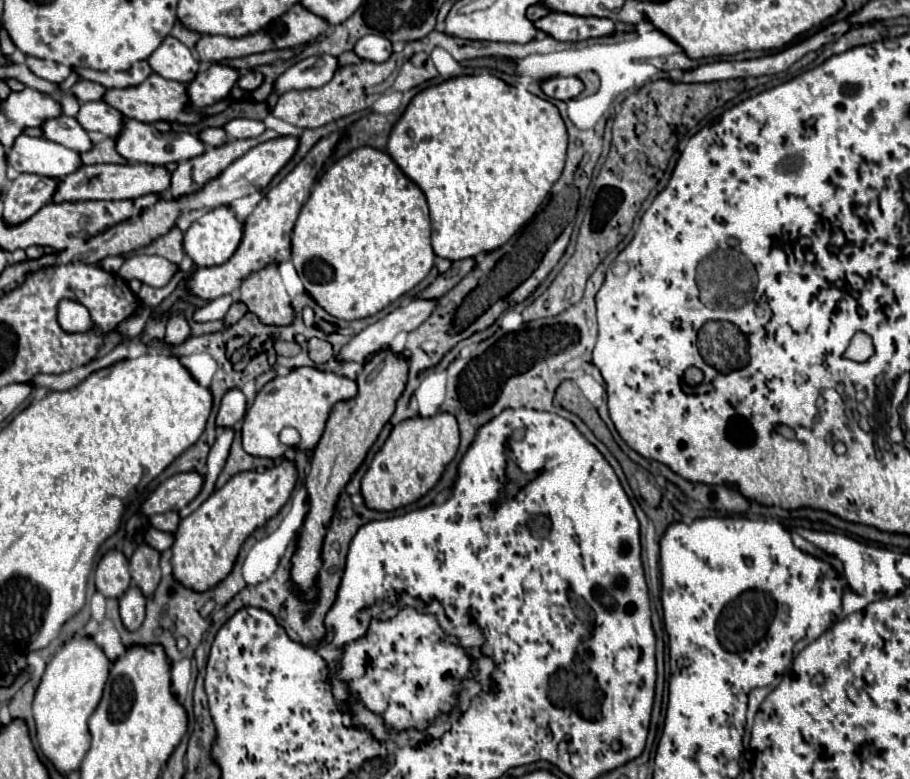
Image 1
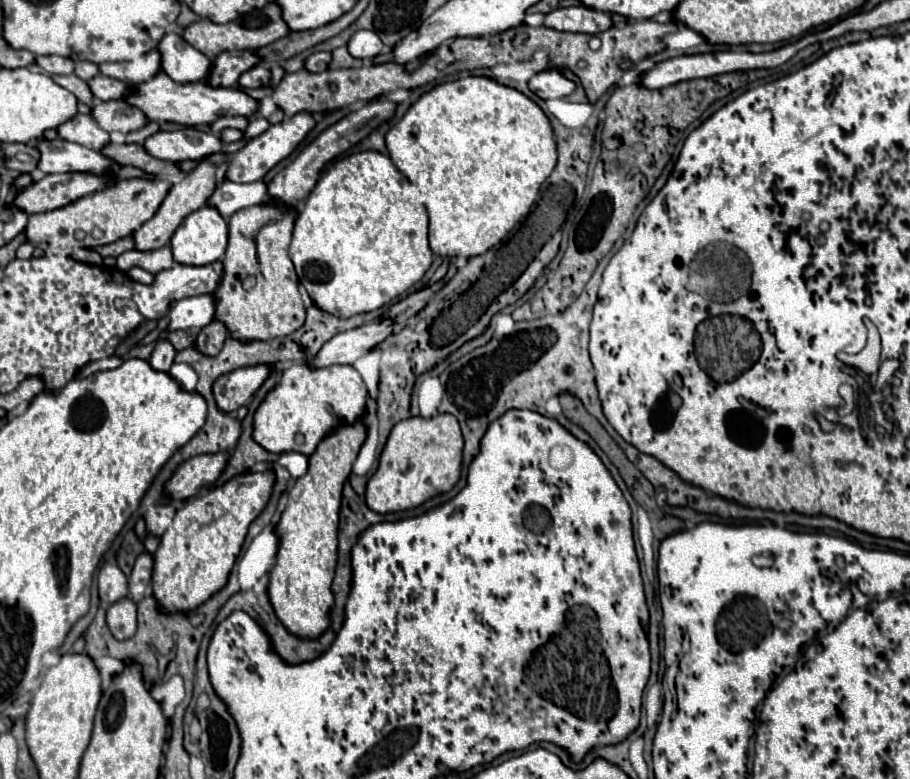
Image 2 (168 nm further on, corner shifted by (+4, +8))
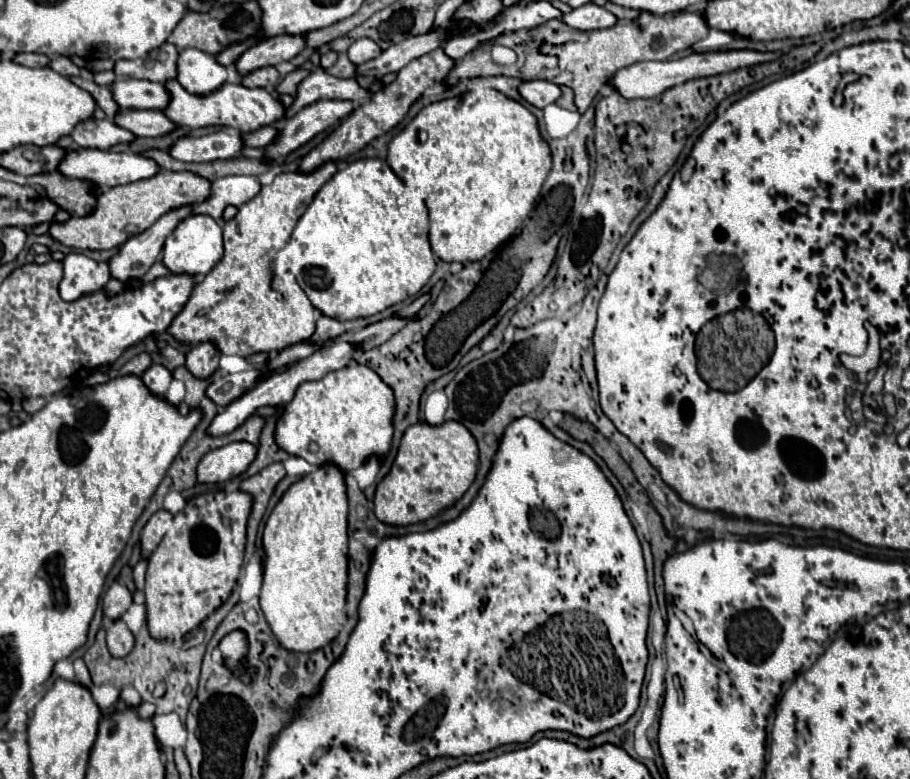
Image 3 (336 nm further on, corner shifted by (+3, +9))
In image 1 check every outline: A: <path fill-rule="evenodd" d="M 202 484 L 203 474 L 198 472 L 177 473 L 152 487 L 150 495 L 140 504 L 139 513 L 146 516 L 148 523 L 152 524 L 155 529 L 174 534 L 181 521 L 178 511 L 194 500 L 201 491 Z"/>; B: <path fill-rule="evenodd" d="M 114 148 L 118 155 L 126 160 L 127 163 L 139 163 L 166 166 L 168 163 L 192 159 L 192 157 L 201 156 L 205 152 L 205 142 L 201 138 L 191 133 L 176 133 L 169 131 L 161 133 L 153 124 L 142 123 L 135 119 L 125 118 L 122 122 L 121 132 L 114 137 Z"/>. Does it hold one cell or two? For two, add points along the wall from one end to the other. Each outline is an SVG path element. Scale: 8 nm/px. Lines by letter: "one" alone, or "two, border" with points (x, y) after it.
A: two, border (177, 512), (175, 510), (167, 510), (152, 514), (149, 518)
B: one

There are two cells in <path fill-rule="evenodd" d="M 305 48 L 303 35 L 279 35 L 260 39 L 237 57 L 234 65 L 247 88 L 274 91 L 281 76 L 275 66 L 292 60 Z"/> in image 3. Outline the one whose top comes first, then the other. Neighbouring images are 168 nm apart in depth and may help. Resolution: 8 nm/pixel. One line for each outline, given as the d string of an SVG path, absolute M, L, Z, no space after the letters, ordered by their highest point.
M279 35L260 39L237 57L234 65L239 76L266 66L292 60L305 48L303 35Z
M266 66L253 70L243 77L240 84L247 88L264 88L267 91L274 91L281 76L278 70L273 66Z

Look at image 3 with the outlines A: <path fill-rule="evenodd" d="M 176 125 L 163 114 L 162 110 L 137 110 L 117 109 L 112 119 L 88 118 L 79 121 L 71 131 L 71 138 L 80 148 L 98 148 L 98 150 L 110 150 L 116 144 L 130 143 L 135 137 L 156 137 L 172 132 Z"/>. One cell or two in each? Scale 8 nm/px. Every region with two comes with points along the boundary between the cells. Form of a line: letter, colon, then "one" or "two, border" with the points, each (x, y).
A: two, border (112, 119), (116, 125), (124, 127), (135, 136)

